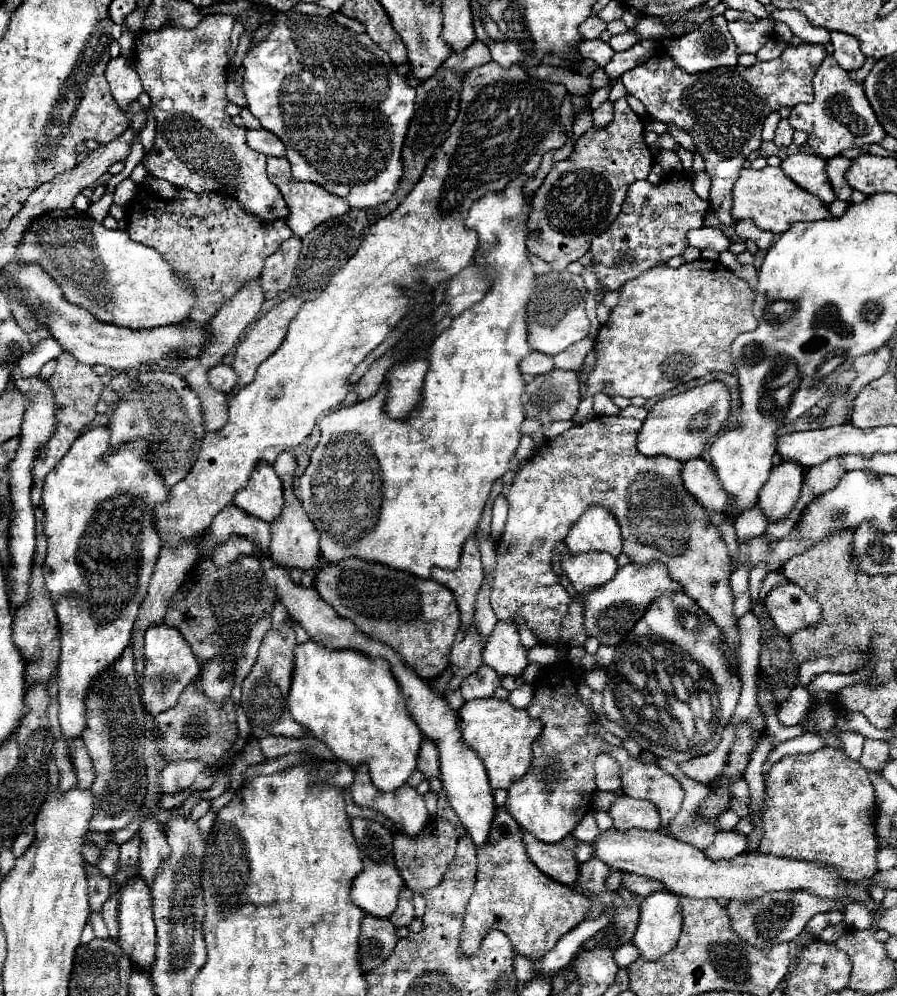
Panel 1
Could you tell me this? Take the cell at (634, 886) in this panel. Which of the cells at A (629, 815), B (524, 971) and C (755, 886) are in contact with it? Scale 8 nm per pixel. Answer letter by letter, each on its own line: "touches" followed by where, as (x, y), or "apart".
A: apart
B: apart
C: touches (647, 876)

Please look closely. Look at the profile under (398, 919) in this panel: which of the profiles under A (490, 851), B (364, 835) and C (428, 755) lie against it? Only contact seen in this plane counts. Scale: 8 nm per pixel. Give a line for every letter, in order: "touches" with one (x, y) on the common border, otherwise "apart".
A: apart
B: touches (397, 902)
C: apart

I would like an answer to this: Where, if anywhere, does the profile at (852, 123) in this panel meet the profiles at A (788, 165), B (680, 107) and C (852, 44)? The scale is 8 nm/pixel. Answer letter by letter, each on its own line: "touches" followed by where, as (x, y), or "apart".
A: touches (821, 156)
B: touches (812, 85)
C: touches (839, 64)

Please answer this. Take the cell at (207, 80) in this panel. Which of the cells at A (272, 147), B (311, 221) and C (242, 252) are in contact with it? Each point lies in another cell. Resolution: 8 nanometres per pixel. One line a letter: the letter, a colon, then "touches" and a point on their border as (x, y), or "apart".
A: touches (252, 147)
B: touches (277, 187)
C: touches (232, 196)

